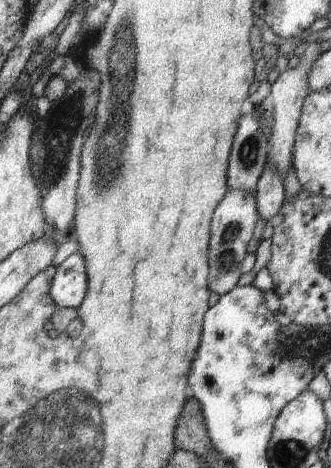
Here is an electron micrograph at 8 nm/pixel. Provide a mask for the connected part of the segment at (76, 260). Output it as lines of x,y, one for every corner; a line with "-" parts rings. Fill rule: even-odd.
80,252
71,254
58,269
51,283
51,297
59,308
79,309
88,292
85,257

